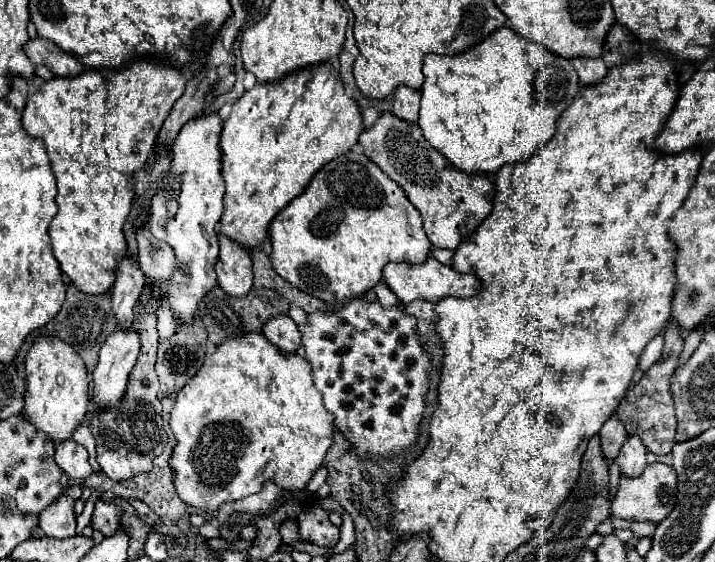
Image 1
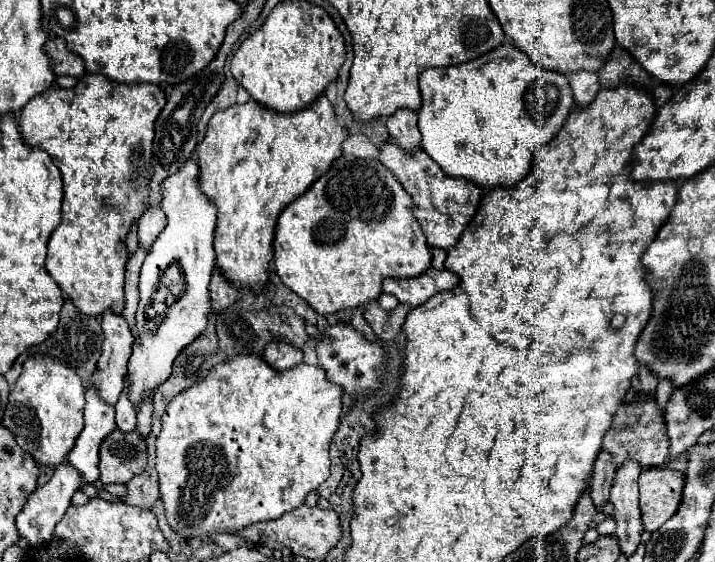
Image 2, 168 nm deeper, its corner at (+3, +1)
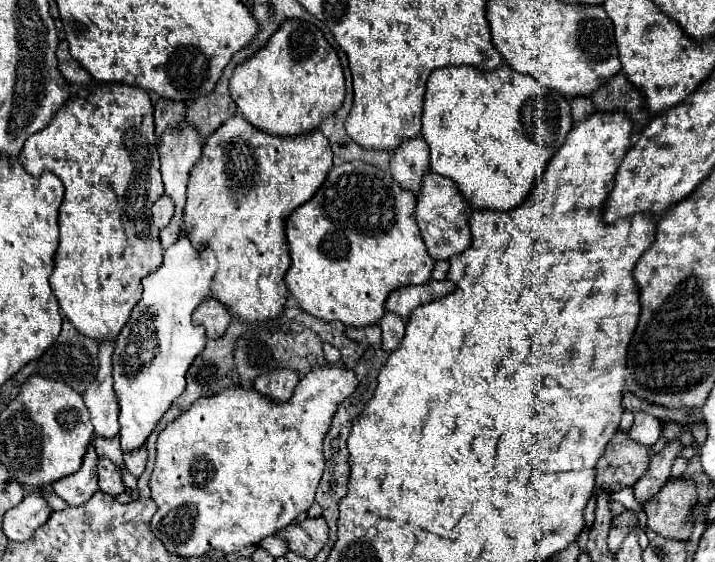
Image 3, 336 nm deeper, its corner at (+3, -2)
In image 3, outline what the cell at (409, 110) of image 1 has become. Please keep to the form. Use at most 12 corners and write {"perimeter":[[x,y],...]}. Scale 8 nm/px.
{"perimeter":[[407,139],[391,155],[391,177],[419,193],[429,145]]}

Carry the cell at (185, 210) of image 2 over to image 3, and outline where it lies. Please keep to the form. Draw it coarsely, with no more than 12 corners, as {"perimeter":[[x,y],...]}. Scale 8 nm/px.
{"perimeter":[[185,231],[115,339],[123,453],[141,449],[207,343],[217,261]]}

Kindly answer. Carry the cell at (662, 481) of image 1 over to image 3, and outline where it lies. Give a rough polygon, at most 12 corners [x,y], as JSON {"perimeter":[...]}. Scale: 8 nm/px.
{"perimeter":[[671,479],[645,503],[647,527],[687,541],[697,485]]}

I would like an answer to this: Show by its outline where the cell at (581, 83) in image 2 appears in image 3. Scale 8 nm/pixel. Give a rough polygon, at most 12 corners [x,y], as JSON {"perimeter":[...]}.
{"perimeter":[[591,97],[571,99],[575,123],[591,117]]}

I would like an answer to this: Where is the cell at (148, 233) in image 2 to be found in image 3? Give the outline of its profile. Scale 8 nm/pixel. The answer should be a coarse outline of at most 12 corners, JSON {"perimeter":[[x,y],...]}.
{"perimeter":[[163,195],[153,205],[153,223],[169,225],[175,205]]}

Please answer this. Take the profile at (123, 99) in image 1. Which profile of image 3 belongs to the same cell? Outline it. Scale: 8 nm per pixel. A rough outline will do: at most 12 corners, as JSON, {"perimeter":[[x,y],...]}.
{"perimeter":[[105,83],[25,141],[65,185],[49,279],[113,341],[163,263],[149,93]]}

